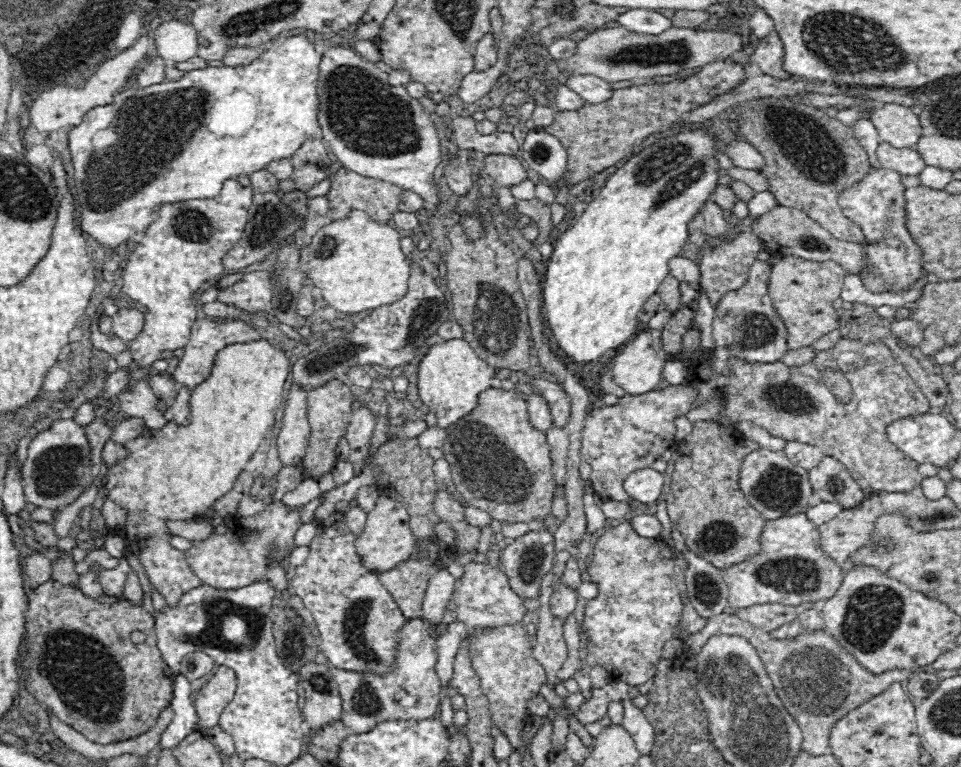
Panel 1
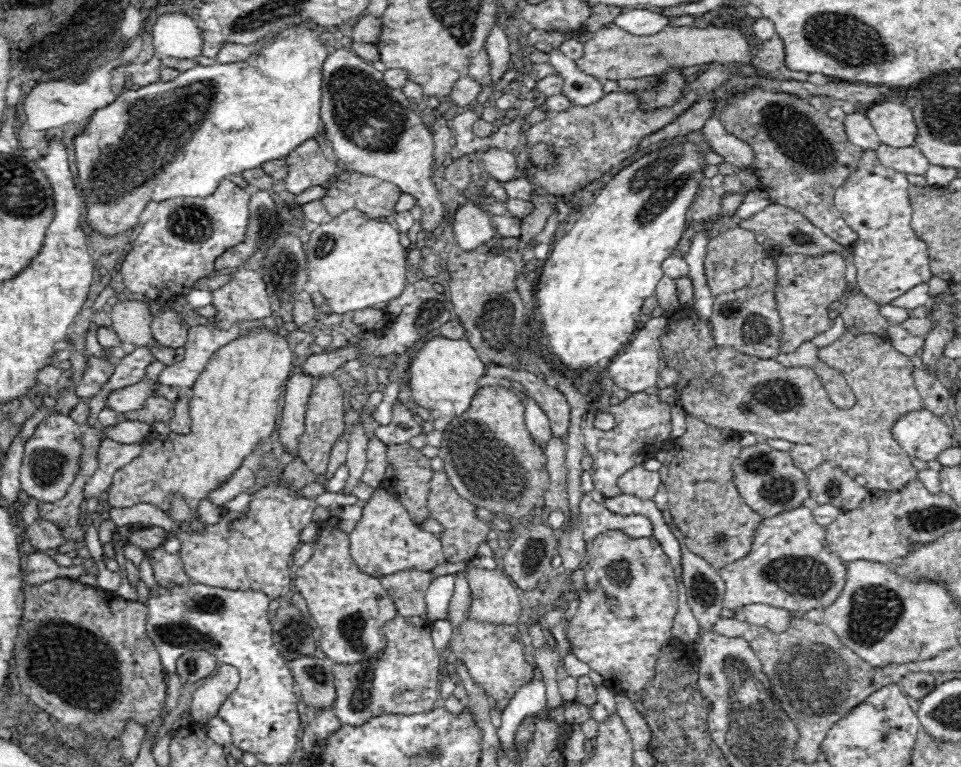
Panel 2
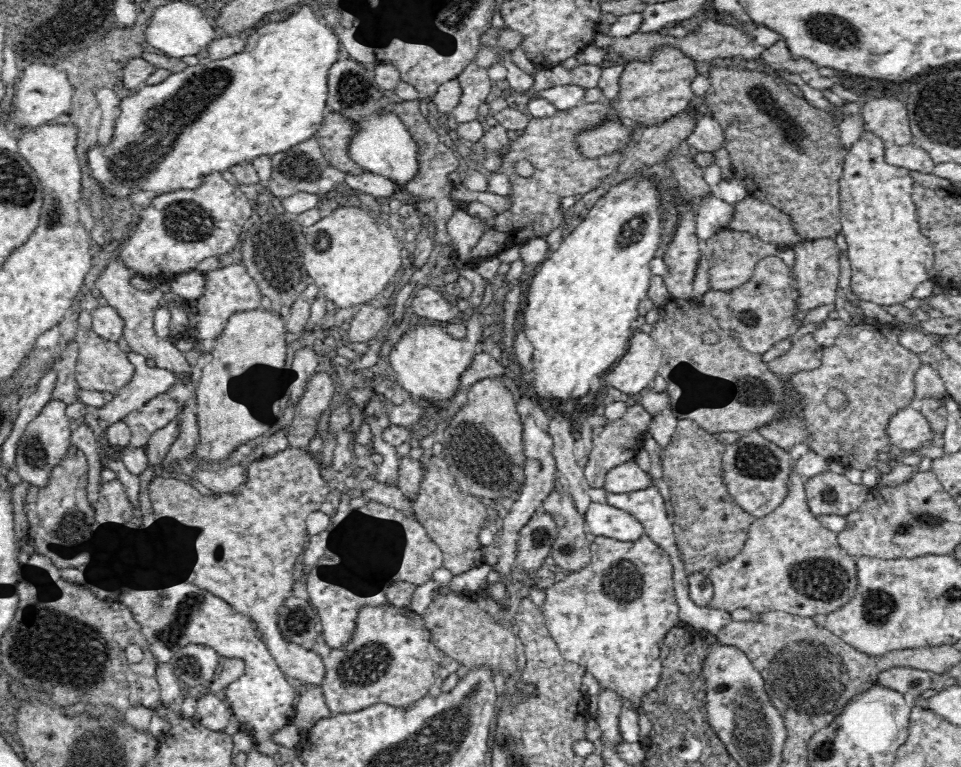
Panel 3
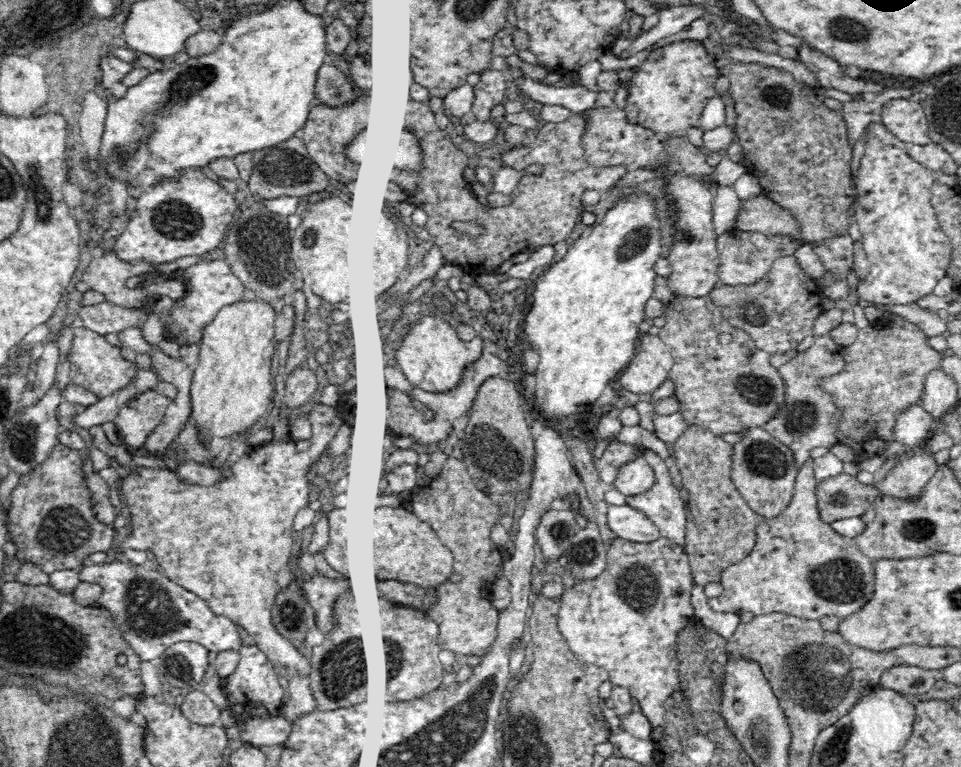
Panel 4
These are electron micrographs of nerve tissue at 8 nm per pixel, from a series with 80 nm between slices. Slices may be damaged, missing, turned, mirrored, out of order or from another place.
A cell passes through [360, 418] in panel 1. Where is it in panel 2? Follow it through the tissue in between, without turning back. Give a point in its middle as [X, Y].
[357, 457]

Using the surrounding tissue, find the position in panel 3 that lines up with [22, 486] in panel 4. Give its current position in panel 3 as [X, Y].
[30, 487]

